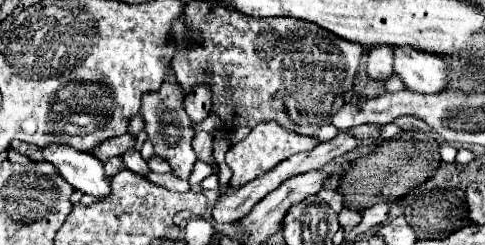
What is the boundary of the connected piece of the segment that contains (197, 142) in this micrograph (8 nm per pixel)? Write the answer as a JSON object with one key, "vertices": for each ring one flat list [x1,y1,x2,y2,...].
{"vertices":[[197,131,197,135,195,135,195,139,193,139,193,149,195,149,195,153,197,153,197,159,201,159,201,161,205,161,205,163,213,163,211,167,213,167,213,171,217,173,219,171,219,167,217,167,217,163,213,161,213,136,209,133,205,133,205,131]]}

